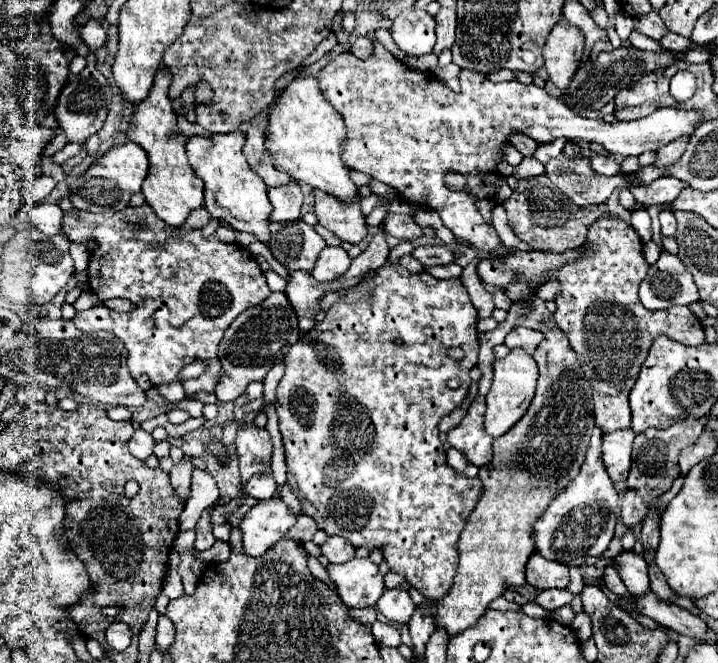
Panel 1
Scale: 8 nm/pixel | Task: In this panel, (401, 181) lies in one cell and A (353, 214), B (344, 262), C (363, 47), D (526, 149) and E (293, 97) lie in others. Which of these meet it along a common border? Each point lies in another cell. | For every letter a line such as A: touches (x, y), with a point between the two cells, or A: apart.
A: apart
B: apart
C: touches (363, 59)
D: touches (523, 133)
E: touches (342, 119)

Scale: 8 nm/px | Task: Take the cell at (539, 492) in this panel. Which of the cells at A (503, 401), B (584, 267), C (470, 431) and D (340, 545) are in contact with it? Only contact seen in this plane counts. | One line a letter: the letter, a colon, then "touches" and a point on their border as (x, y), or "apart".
A: touches (530, 402)
B: touches (582, 371)
C: touches (491, 454)
D: apart

